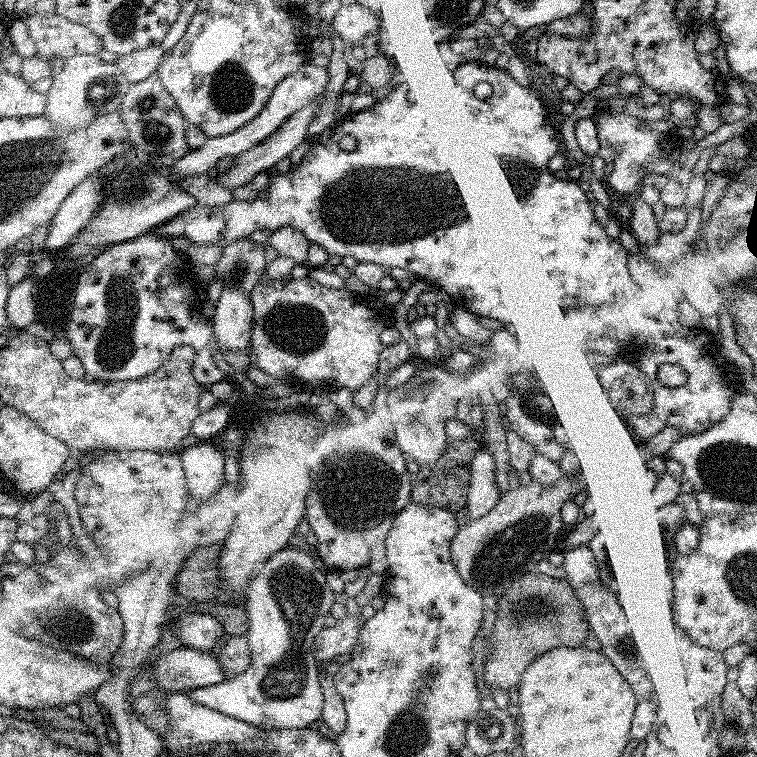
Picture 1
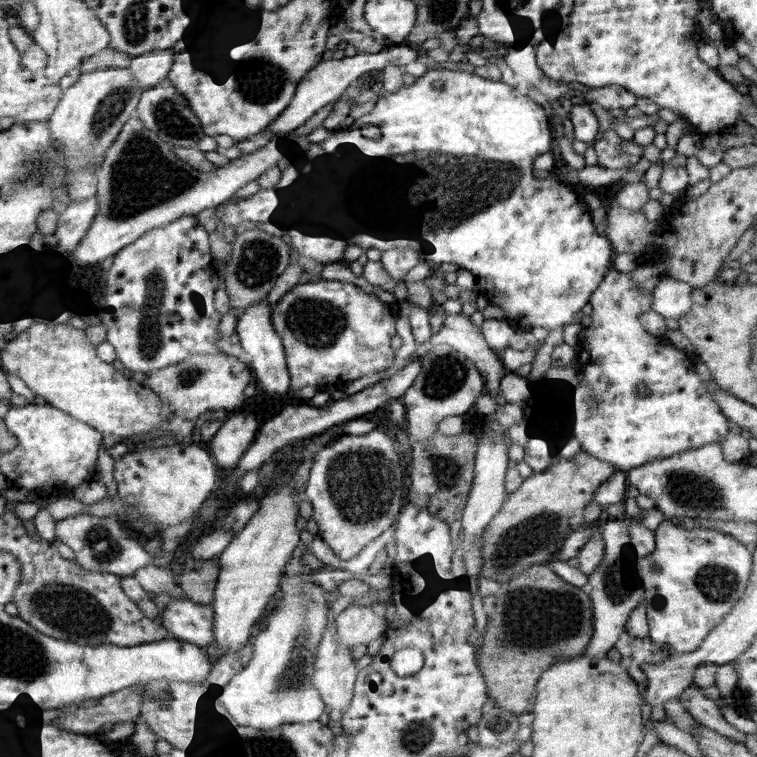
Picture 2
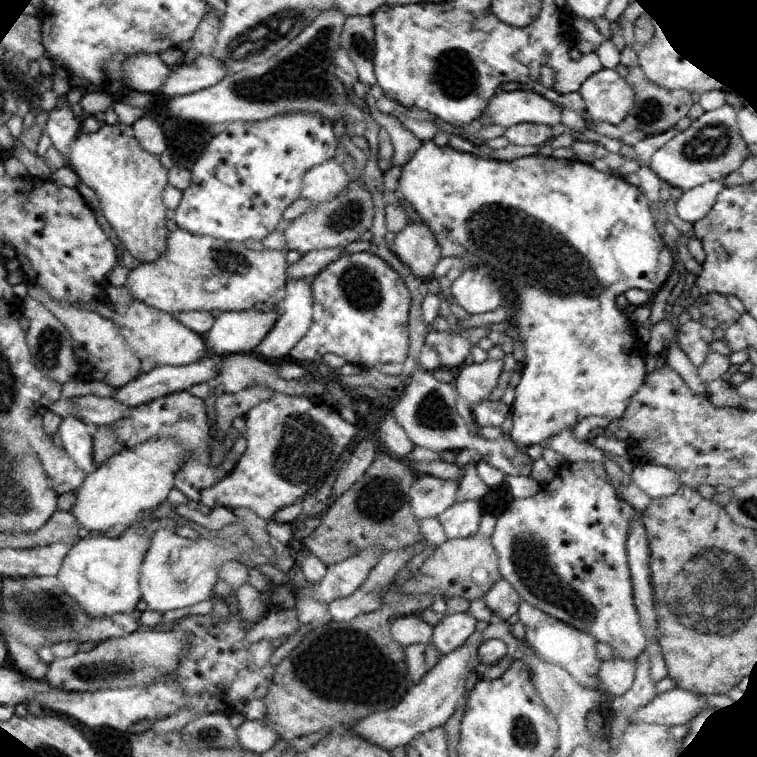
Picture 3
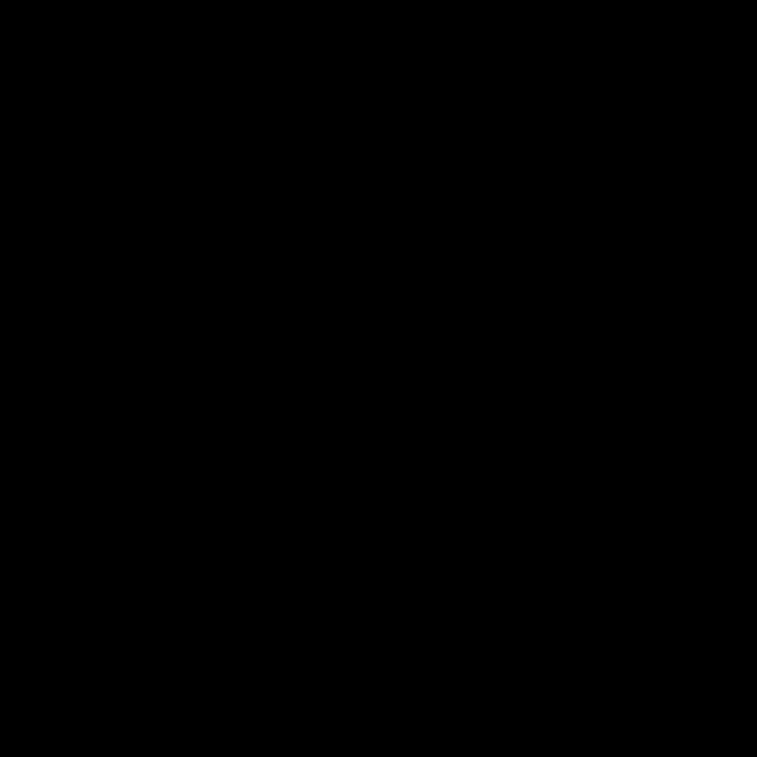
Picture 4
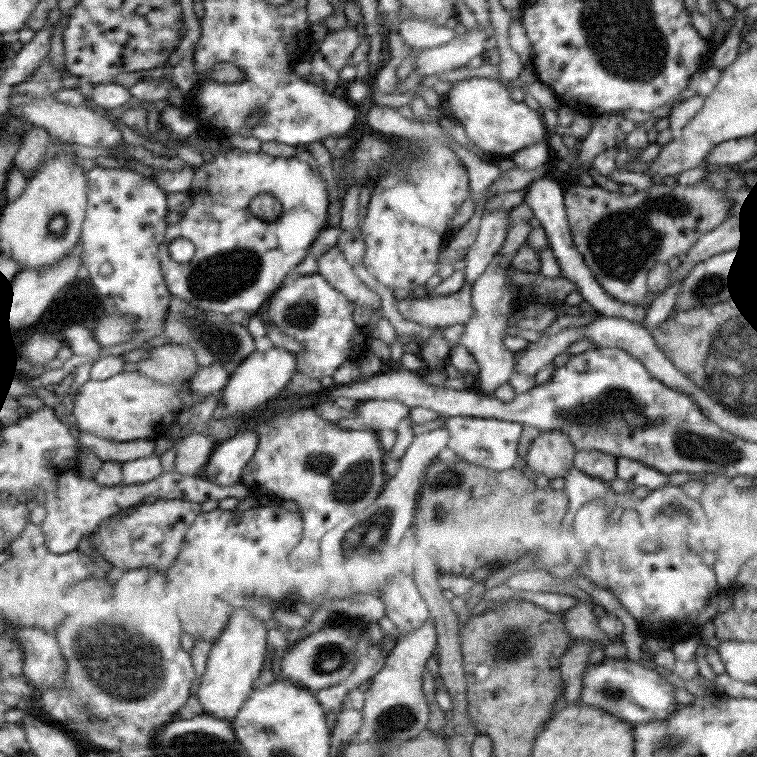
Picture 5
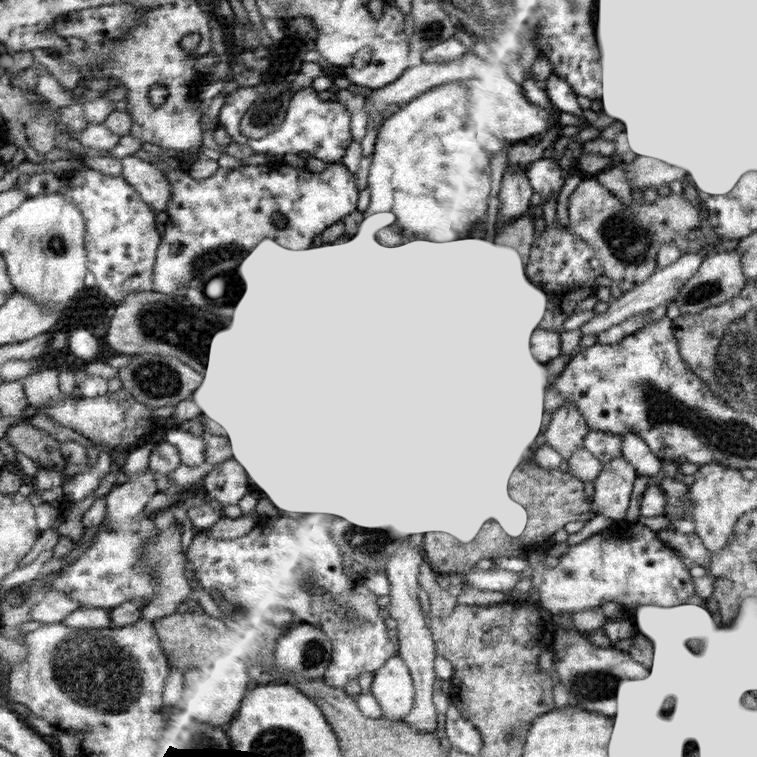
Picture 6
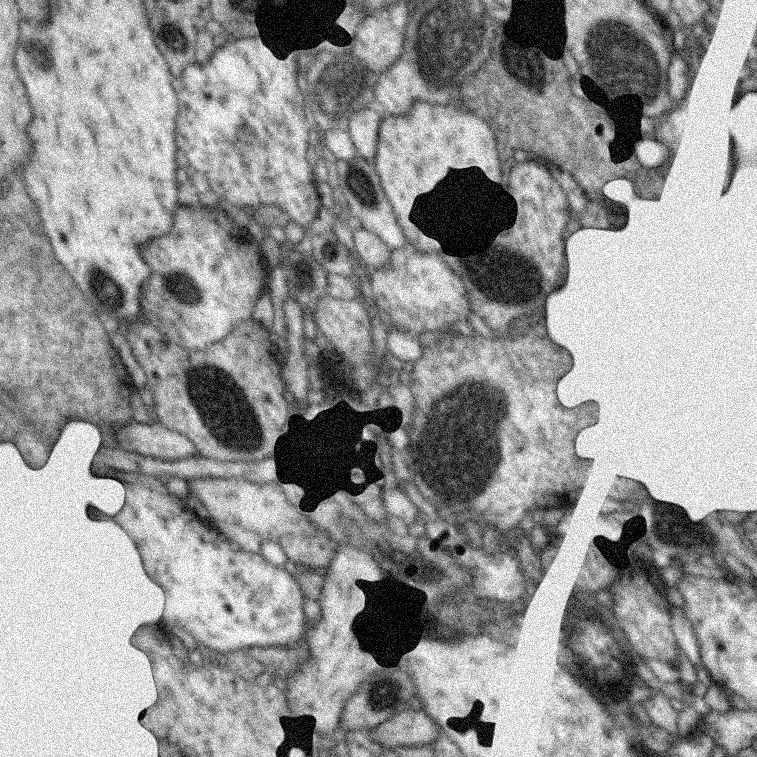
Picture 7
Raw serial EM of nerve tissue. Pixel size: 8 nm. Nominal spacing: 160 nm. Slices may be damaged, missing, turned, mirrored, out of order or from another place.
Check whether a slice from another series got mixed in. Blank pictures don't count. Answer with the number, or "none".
7

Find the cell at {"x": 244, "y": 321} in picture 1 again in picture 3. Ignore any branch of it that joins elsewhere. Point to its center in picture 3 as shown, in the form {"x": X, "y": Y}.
{"x": 295, "y": 319}

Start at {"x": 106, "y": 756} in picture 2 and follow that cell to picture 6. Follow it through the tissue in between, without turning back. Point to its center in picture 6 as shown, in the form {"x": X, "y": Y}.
{"x": 5, "y": 728}

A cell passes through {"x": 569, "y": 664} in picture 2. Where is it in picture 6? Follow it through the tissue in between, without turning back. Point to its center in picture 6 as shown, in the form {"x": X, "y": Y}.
{"x": 573, "y": 752}

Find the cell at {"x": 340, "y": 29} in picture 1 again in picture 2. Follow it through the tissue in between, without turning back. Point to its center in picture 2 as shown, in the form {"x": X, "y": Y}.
{"x": 392, "y": 15}

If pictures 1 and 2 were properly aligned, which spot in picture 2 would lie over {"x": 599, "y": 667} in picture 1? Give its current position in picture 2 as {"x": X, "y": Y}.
{"x": 609, "y": 665}

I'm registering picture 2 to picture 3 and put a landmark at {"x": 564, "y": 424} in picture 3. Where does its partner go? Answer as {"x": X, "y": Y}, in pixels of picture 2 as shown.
{"x": 555, "y": 306}

